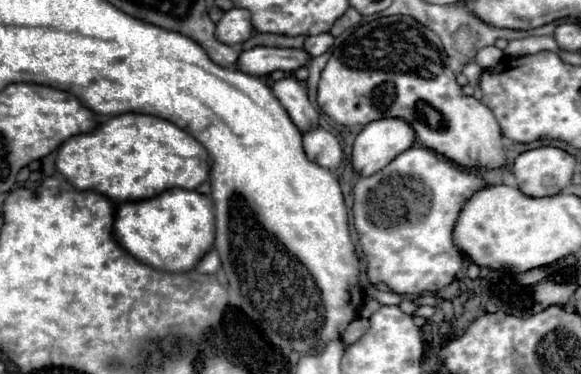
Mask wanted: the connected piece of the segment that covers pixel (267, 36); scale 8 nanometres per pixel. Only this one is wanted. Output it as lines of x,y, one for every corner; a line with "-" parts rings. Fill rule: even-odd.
254,33
246,43
242,43
242,49
252,49
256,45
266,47
302,47
304,37
290,37
290,35
272,35
272,33

